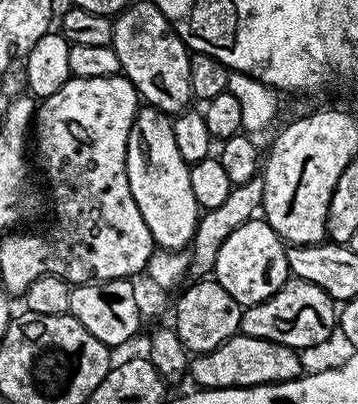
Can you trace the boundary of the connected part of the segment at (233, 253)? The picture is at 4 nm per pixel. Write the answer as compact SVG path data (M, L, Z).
M253 219L242 223L238 231L222 243L214 270L214 279L242 307L262 303L274 295L290 279L288 271L288 250L285 242L263 219Z

